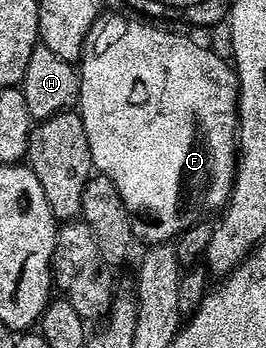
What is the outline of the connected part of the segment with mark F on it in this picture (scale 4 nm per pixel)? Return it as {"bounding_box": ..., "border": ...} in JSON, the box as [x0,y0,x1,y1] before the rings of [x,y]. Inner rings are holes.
{"bounding_box":[76,17,238,243],"border":[[[110,17],[105,20],[99,19],[95,21],[94,26],[88,31],[86,42],[82,48],[82,56],[80,58],[80,68],[77,70],[79,79],[79,95],[76,104],[77,112],[82,118],[84,123],[84,131],[88,135],[88,147],[90,148],[90,164],[101,176],[112,179],[112,183],[116,187],[116,191],[120,191],[120,199],[126,204],[126,210],[131,213],[135,218],[143,217],[144,220],[136,225],[136,233],[139,238],[142,237],[148,241],[146,243],[170,243],[175,240],[179,235],[185,232],[186,229],[192,227],[199,221],[209,218],[214,213],[226,208],[227,201],[230,200],[230,192],[234,186],[234,167],[236,164],[236,142],[238,140],[238,74],[234,72],[233,64],[225,56],[221,57],[218,53],[213,53],[210,49],[205,49],[198,41],[193,41],[190,37],[185,37],[182,33],[169,33],[166,29],[161,29],[160,26],[154,25],[158,23],[147,23],[145,20],[133,21],[130,17]]]}

